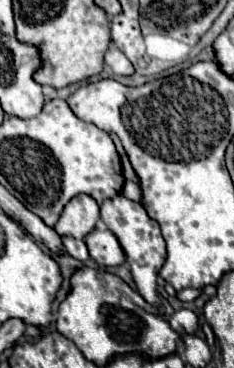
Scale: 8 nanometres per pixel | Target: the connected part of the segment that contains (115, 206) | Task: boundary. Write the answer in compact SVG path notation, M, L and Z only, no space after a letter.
M124 195L106 199L100 205L100 211L102 211L102 221L118 237L118 241L120 241L124 253L126 253L126 263L130 265L132 277L138 285L138 291L142 293L142 297L146 297L148 303L160 307L160 301L158 301L158 295L156 295L156 279L158 279L158 273L160 273L160 269L164 265L164 259L166 259L166 243L162 239L160 225L152 217L148 217L142 203L130 201Z

